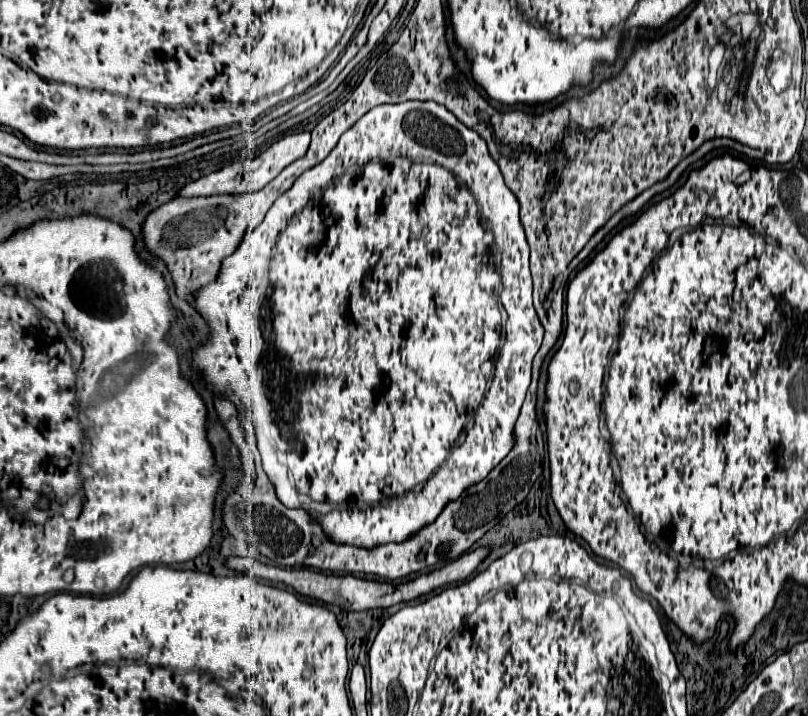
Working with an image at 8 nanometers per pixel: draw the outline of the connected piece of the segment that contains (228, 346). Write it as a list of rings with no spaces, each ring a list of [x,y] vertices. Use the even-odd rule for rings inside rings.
[[[404,101],[394,105],[378,105],[370,109],[362,119],[358,119],[340,137],[338,145],[330,151],[330,155],[322,163],[304,171],[294,181],[294,185],[282,197],[276,199],[276,203],[266,213],[266,219],[246,233],[246,237],[242,239],[234,255],[228,255],[222,261],[222,271],[218,273],[218,279],[214,283],[202,285],[192,293],[194,301],[202,301],[200,311],[204,313],[204,287],[210,287],[210,321],[208,321],[210,343],[202,343],[190,351],[190,365],[203,377],[212,393],[216,387],[216,395],[232,401],[238,409],[242,403],[240,375],[244,367],[236,353],[234,341],[236,341],[236,335],[240,335],[240,329],[244,327],[232,327],[232,323],[240,321],[242,317],[238,313],[240,307],[244,305],[240,301],[242,293],[248,293],[252,303],[260,302],[262,319],[270,319],[272,329],[270,329],[270,339],[266,335],[266,353],[270,353],[270,361],[274,361],[274,369],[270,369],[270,377],[262,377],[262,385],[250,385],[252,403],[244,403],[244,405],[254,407],[256,423],[264,421],[264,429],[262,429],[264,435],[270,435],[270,417],[272,417],[272,425],[274,425],[272,437],[278,449],[286,453],[286,461],[284,459],[264,461],[264,471],[274,485],[276,497],[290,509],[298,509],[298,507],[306,509],[310,519],[314,519],[326,531],[326,535],[334,539],[334,543],[346,543],[346,545],[364,547],[364,549],[374,549],[386,543],[404,543],[406,539],[410,539],[410,535],[418,533],[418,529],[426,527],[426,523],[434,523],[434,519],[442,513],[442,507],[458,499],[462,491],[466,491],[466,487],[480,483],[514,447],[514,423],[520,415],[520,407],[524,403],[524,397],[532,379],[532,359],[538,353],[544,337],[544,327],[532,305],[532,277],[528,269],[530,247],[518,217],[518,209],[520,209],[518,199],[506,187],[498,163],[488,153],[486,141],[476,131],[460,123],[446,107],[434,101]],[[494,243],[502,251],[502,275],[496,269],[496,265],[490,263],[490,257],[492,257],[490,245]],[[498,301],[502,301],[504,309],[508,311],[504,345],[502,345],[502,313],[500,313]],[[280,353],[292,363],[296,373],[296,385],[280,385]]]

